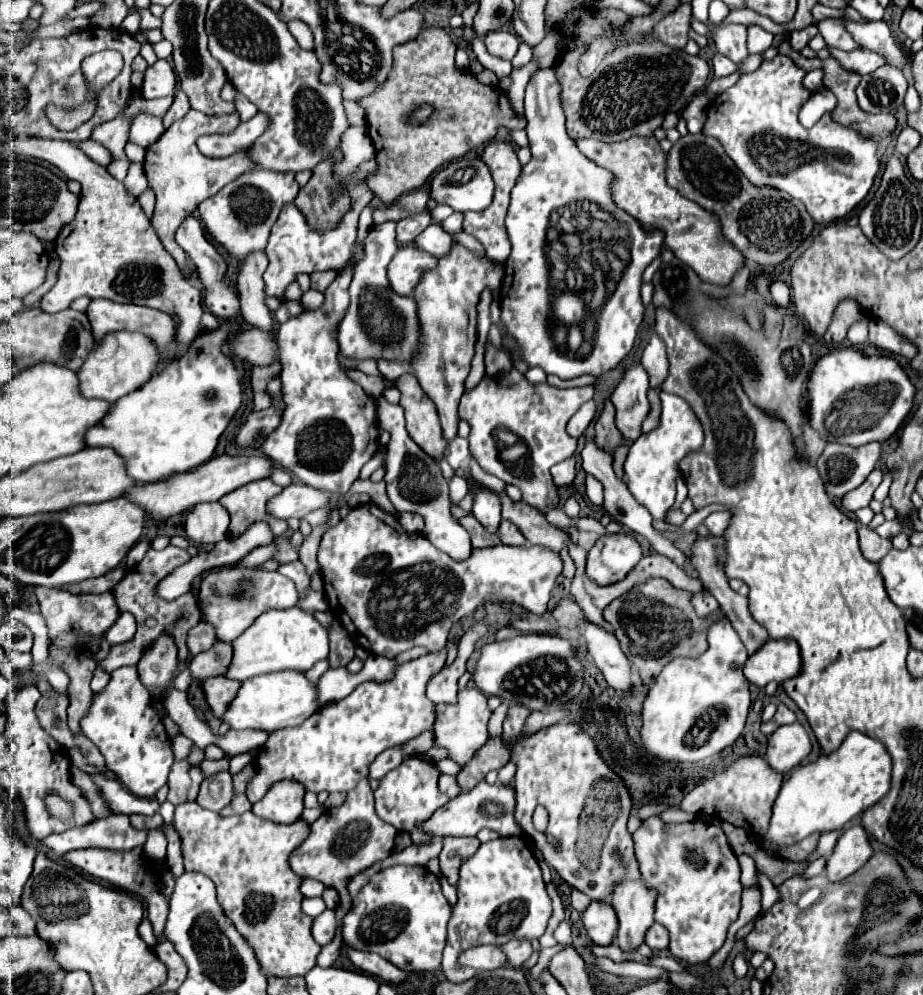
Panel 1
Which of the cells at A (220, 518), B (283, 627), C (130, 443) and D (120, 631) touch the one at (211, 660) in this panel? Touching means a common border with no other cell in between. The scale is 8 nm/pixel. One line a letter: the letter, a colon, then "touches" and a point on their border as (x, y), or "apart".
A: apart
B: touches (230, 660)
C: apart
D: apart

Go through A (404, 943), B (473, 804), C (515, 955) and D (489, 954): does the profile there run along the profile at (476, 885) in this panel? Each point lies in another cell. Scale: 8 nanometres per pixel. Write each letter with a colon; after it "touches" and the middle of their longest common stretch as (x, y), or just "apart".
A: touches (446, 938)
B: touches (511, 836)
C: touches (516, 939)
D: touches (470, 947)

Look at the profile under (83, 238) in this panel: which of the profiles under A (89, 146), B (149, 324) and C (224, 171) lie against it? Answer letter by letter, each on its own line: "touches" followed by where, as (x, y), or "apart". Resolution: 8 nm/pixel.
A: touches (88, 156)
B: touches (144, 306)
C: touches (168, 252)

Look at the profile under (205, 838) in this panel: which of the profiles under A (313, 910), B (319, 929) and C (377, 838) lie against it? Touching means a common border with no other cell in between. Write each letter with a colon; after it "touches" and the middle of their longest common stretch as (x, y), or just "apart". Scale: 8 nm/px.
A: touches (303, 912)
B: touches (313, 936)
C: touches (292, 851)

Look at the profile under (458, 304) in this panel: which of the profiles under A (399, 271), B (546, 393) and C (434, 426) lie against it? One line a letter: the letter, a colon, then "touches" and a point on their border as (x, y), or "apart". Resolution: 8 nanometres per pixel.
A: touches (422, 275)
B: touches (458, 405)
C: touches (432, 402)

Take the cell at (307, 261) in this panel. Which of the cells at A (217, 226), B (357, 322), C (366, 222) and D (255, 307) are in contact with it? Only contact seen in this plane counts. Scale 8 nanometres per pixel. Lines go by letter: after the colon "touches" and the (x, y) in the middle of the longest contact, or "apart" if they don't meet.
A: touches (274, 224)
B: touches (363, 256)
C: touches (357, 225)
D: touches (264, 271)

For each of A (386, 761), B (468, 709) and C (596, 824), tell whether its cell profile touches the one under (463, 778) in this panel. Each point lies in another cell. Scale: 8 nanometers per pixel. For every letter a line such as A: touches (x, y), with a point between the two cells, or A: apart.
A: apart
B: touches (474, 753)
C: touches (507, 745)

